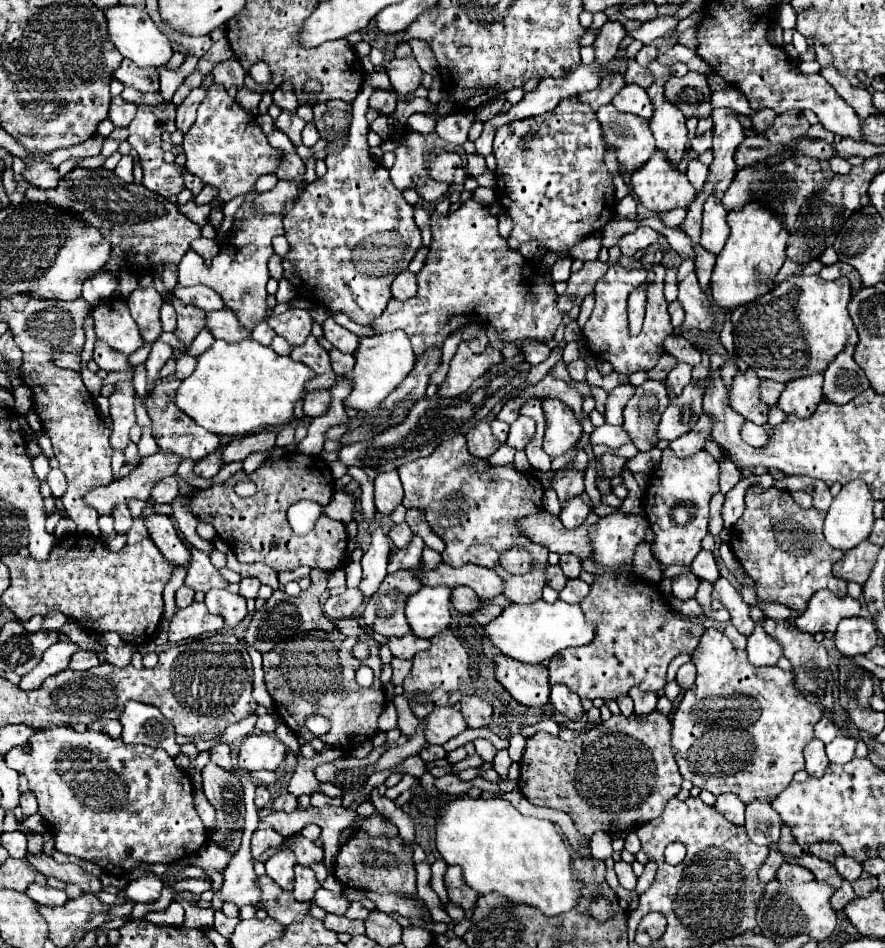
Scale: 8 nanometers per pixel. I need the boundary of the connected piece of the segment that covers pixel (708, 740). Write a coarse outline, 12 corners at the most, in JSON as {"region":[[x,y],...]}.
{"region":[[719,630],[671,718],[683,780],[771,802],[823,706]]}

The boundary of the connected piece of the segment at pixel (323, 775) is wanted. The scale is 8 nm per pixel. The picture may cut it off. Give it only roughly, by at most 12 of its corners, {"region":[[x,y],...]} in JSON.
{"region":[[334,761],[321,764],[315,769],[319,782],[335,782],[337,771]]}

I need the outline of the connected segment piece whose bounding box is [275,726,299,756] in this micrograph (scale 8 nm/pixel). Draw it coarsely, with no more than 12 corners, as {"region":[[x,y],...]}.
{"region":[[287,728],[275,730],[277,738],[299,756],[297,736]]}

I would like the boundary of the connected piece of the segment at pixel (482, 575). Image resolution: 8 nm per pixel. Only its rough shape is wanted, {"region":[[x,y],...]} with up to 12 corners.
{"region":[[439,564],[423,570],[425,586],[469,586],[479,598],[503,594],[503,578],[489,568]]}

